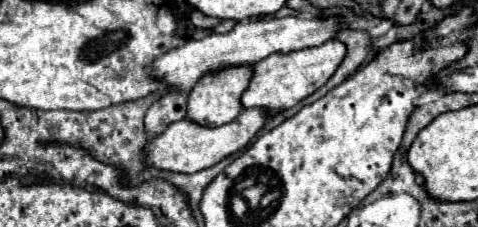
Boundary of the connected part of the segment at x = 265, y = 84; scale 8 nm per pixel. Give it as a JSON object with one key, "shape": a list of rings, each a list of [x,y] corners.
{"shape":[[[329,40],[321,46],[313,46],[313,48],[289,52],[289,54],[271,54],[269,58],[255,64],[253,68],[255,74],[241,98],[241,104],[245,108],[255,108],[255,106],[267,108],[269,114],[275,110],[291,108],[303,98],[307,98],[309,94],[313,94],[317,88],[321,88],[335,74],[345,54],[347,54],[347,46],[339,40]]]}

